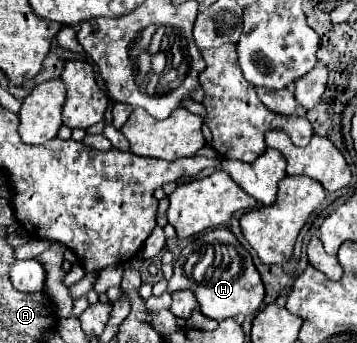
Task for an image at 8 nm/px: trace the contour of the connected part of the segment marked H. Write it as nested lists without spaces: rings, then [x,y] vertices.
[[[227,228],[205,232],[181,250],[173,262],[173,276],[169,278],[167,290],[191,290],[197,298],[199,312],[217,322],[237,314],[255,314],[263,306],[265,298],[265,288],[251,254]]]

